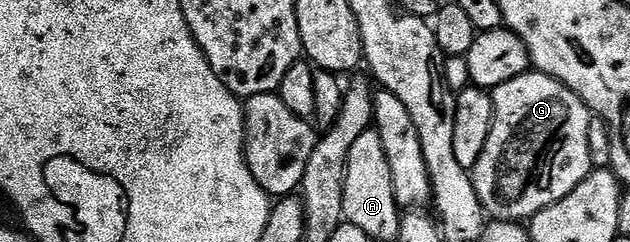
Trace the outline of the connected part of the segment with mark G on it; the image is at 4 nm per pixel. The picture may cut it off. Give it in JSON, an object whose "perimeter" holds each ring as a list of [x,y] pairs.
{"perimeter":[[[536,69],[492,88],[491,94],[493,124],[483,153],[471,172],[475,193],[482,211],[490,220],[520,224],[547,209],[547,205],[555,205],[555,201],[567,197],[567,193],[571,193],[571,189],[575,189],[575,185],[582,183],[594,170],[591,153],[587,149],[591,112],[571,89]]]}

